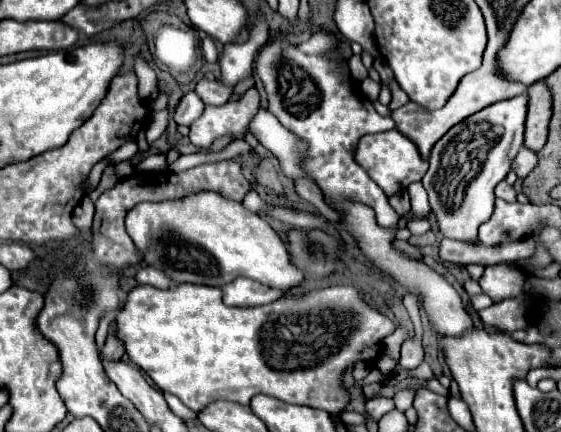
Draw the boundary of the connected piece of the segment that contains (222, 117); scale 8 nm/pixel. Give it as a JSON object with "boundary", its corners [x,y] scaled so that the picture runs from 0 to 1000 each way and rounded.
{"boundary":[[[455,204],[440,208],[419,236],[405,236],[398,245],[365,245],[362,269],[337,292],[340,333],[362,347],[398,310],[433,310],[458,250],[462,213]]]}

